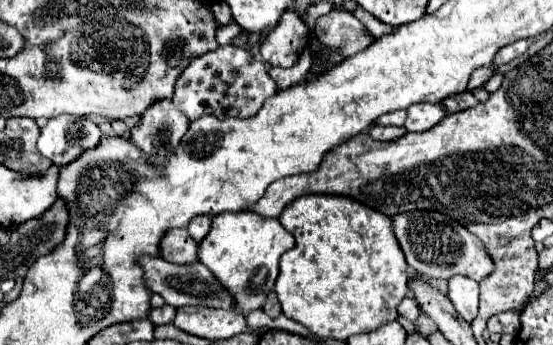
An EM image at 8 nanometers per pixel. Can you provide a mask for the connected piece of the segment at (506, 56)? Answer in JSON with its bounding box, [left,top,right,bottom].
[494,42,528,66]

